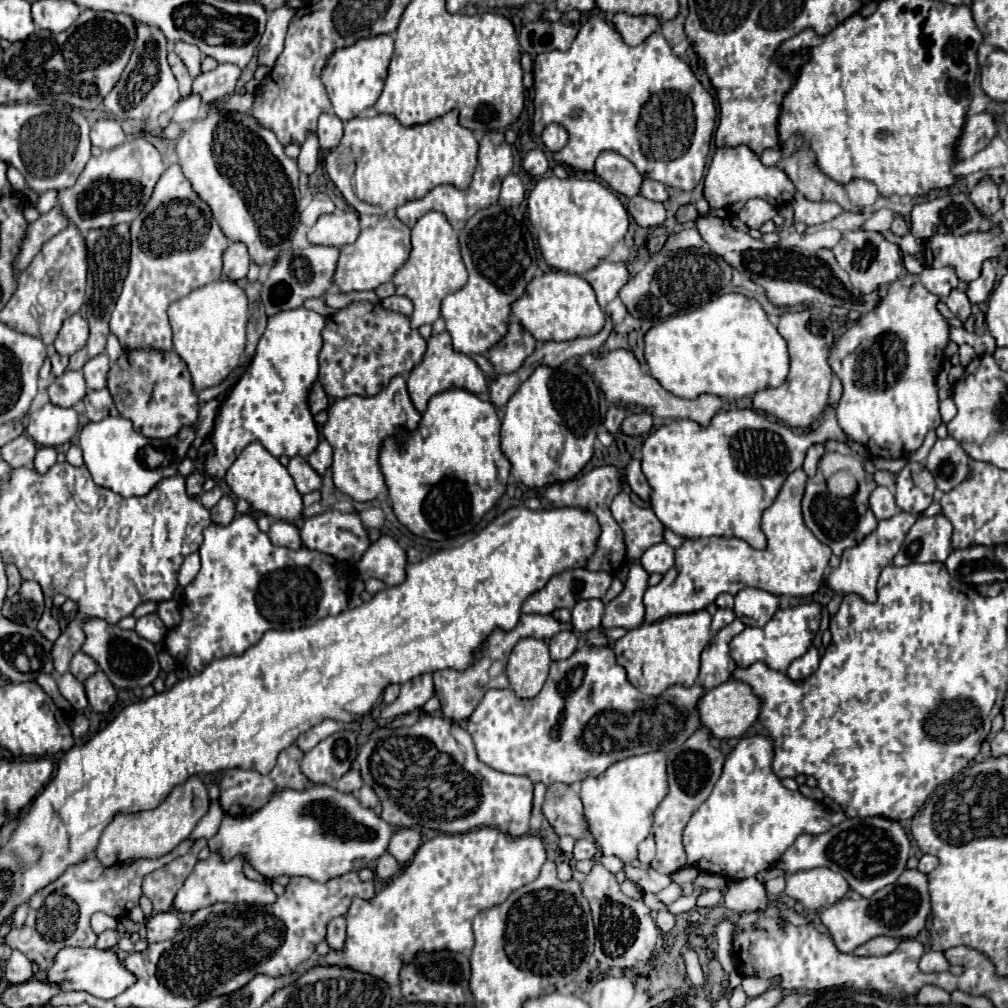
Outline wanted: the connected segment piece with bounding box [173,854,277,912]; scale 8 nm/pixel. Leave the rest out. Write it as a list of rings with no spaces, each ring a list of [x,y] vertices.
[[[211,854],[207,860],[201,860],[195,864],[191,876],[185,880],[185,884],[179,888],[173,906],[179,912],[195,912],[199,908],[211,906],[215,902],[245,902],[245,904],[273,904],[275,902],[275,892],[271,890],[269,884],[263,882],[253,882],[245,878],[241,858],[233,858],[231,862],[221,862],[219,854]]]

